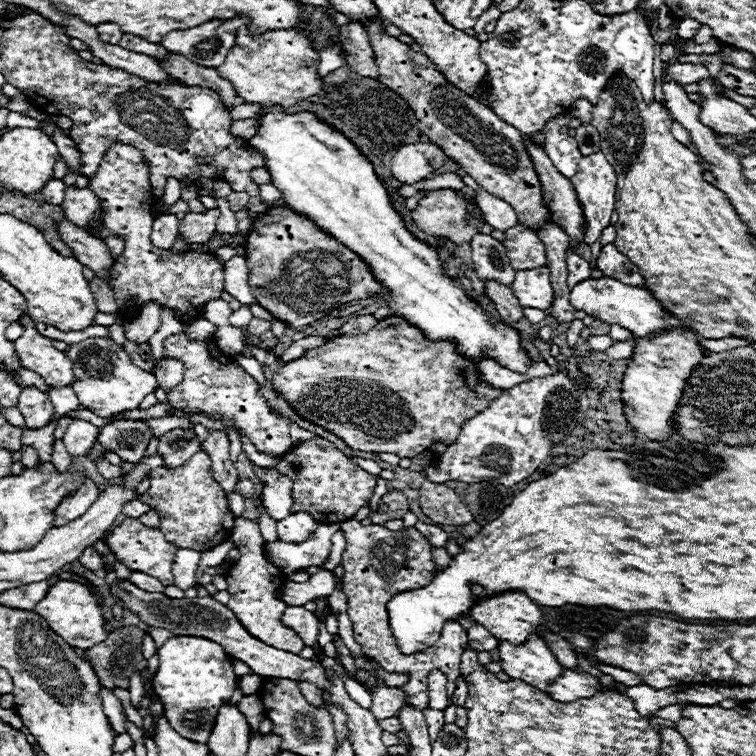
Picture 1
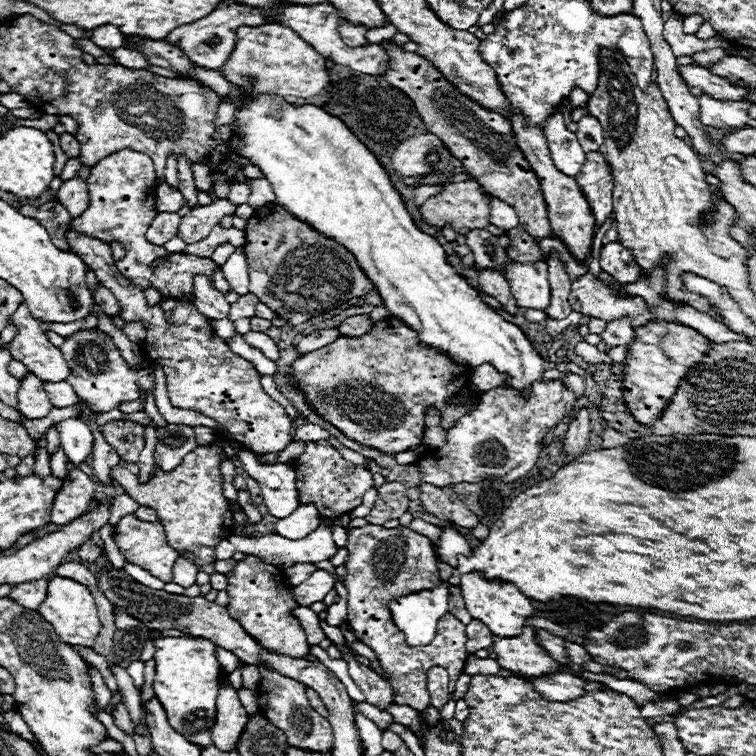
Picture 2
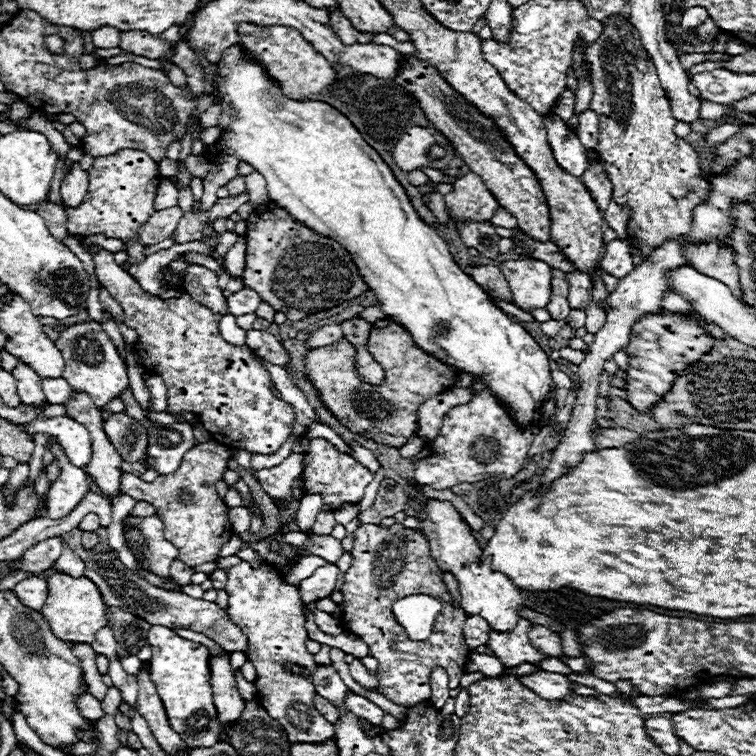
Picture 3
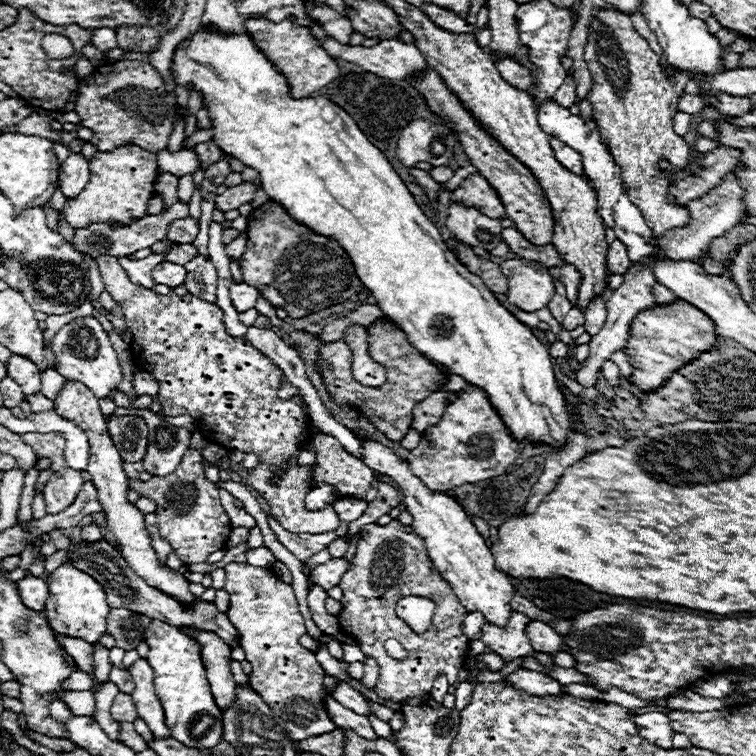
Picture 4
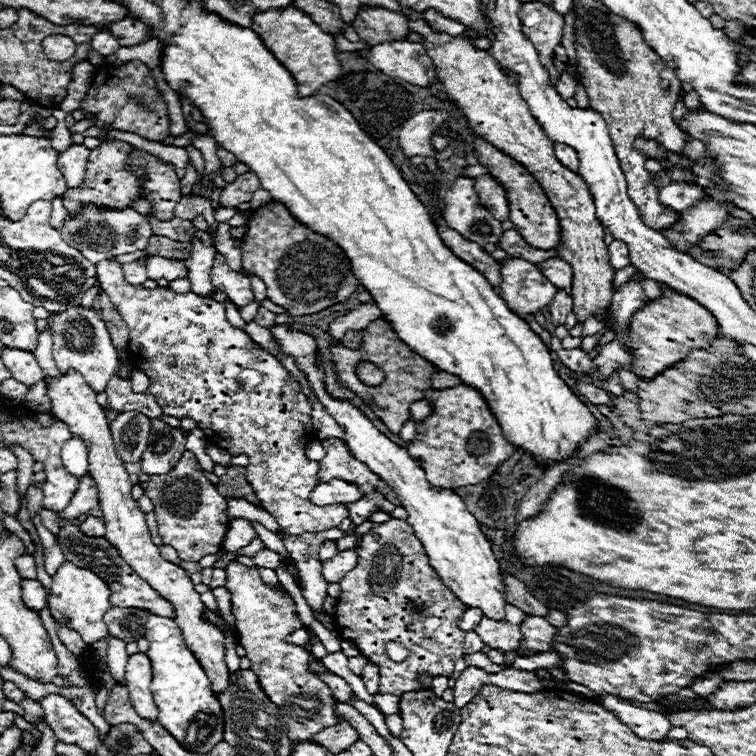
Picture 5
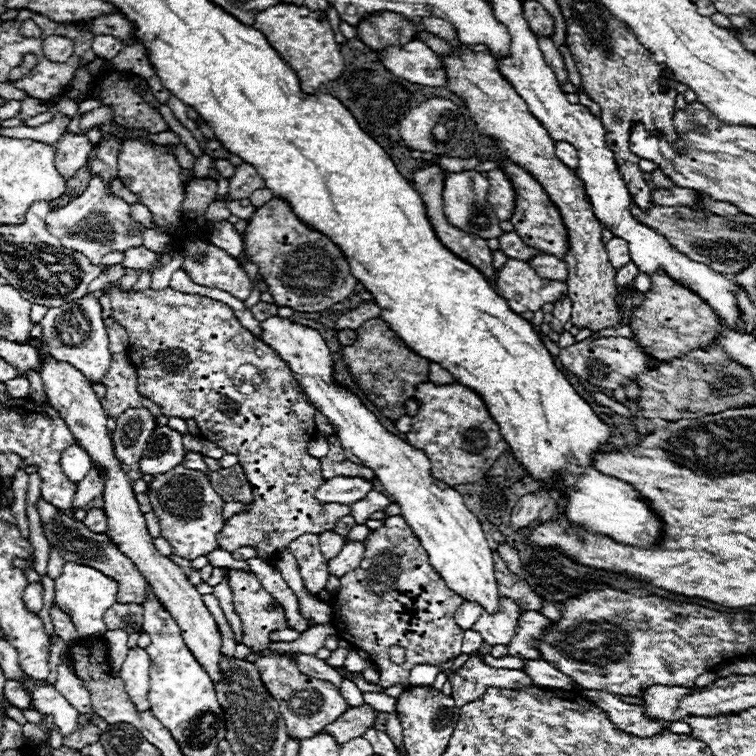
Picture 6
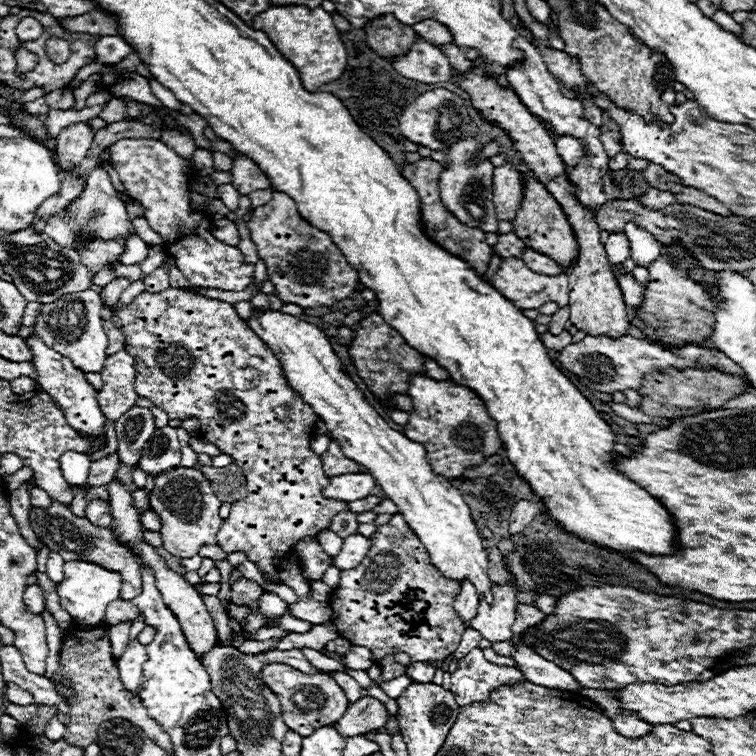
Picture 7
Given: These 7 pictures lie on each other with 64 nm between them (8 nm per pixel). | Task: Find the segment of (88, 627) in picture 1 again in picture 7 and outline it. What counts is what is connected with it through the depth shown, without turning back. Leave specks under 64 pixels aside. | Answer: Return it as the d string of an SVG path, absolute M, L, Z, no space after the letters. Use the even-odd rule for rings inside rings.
M66 562L64 564L64 580L56 588L60 596L60 606L74 618L80 626L100 626L106 614L106 606L120 598L120 586L122 586L122 574L102 568L94 562Z

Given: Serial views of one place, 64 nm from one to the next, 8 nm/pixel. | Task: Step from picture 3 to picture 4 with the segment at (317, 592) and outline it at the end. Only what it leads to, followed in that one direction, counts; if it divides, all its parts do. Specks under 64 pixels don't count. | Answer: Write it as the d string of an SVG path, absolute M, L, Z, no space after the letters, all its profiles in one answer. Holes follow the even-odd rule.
M344 556L342 558L332 558L332 560L314 568L310 584L320 584L328 592L332 586L336 586L340 582L340 578L346 574L348 568L350 568L350 562Z

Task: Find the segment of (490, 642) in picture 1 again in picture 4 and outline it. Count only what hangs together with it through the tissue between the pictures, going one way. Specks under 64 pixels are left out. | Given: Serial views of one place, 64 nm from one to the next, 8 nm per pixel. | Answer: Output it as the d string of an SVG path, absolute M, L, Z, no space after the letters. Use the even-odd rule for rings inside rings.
M468 612L464 622L462 622L462 632L466 634L466 638L474 640L474 638L480 638L480 630L482 630L482 624L484 624L484 616L480 612Z

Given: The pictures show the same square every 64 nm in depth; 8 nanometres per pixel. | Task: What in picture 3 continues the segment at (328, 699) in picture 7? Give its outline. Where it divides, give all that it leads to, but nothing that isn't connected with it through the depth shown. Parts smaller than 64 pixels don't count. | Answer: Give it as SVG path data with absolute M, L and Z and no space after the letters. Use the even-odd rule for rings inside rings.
M242 562L226 568L226 592L230 596L228 618L244 630L248 638L248 660L256 668L256 698L276 718L292 744L296 742L324 742L334 736L334 726L314 708L316 688L308 678L316 670L314 654L306 650L306 620L302 614L302 602L296 586L288 584L282 574L270 564ZM292 666L304 666L304 674L290 672Z

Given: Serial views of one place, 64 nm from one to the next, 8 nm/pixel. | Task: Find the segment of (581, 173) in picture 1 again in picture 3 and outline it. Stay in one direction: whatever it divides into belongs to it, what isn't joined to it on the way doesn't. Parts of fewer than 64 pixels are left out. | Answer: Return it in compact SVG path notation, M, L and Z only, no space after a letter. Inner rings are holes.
M602 166L588 168L588 170L582 174L580 180L582 180L584 186L592 192L592 196L594 196L600 212L604 212L604 206L608 206L608 198L612 196L612 184L610 184L610 180L606 178Z

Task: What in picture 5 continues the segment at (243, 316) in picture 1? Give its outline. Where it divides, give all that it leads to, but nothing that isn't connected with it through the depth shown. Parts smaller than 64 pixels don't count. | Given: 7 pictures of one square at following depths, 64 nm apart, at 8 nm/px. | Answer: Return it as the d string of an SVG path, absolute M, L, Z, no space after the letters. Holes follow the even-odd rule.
M220 252L214 254L214 264L212 264L212 270L210 270L210 278L212 278L212 286L216 286L216 290L226 292L238 308L246 306L254 298L248 276L232 270L228 266L226 258Z

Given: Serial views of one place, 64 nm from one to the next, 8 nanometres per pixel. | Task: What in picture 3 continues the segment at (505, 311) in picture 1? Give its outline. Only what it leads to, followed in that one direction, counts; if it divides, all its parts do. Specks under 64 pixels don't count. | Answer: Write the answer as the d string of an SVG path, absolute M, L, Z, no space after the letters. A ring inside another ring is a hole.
M480 264L480 266L468 266L468 270L472 278L476 278L476 282L480 282L480 286L488 290L488 294L492 294L492 298L504 298L506 302L512 302L508 280L504 278L498 266Z

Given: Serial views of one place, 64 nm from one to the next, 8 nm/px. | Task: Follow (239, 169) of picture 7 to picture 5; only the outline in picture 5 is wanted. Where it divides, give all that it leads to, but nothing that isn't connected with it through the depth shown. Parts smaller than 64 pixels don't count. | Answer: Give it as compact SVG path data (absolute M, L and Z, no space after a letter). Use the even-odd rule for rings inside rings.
M248 170L246 174L240 174L232 184L228 184L226 188L224 188L224 192L220 194L220 204L222 206L226 206L226 208L236 208L236 206L240 206L242 202L250 202L250 198L252 198L252 194L256 192L260 188L260 180L258 180L258 176L252 172L252 170Z

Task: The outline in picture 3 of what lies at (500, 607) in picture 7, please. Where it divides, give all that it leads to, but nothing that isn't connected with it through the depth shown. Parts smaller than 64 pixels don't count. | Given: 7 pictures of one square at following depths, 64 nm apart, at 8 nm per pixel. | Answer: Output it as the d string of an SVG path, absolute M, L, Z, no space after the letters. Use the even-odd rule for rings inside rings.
M520 618L516 624L516 630L508 630L508 632L490 630L488 632L488 648L494 652L494 656L500 658L500 662L506 668L520 666L522 662L538 664L542 658L546 658L544 654L540 654L540 650L536 650L530 644L528 626L530 626L530 620Z

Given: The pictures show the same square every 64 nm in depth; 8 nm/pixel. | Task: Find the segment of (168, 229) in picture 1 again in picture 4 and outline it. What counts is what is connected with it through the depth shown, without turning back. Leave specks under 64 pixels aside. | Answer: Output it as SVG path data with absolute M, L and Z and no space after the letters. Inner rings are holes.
M176 202L176 206L172 206L166 214L154 214L154 216L140 218L140 220L136 220L130 226L124 226L124 228L112 226L108 222L96 222L96 224L88 224L86 228L74 228L72 246L76 250L80 250L82 254L90 256L92 260L96 260L98 256L106 256L106 254L108 256L128 256L128 254L134 254L136 250L142 250L142 248L152 246L152 242L156 242L156 240L164 240L166 238L168 224L172 220L176 220L176 218L190 216L188 209L189 204Z

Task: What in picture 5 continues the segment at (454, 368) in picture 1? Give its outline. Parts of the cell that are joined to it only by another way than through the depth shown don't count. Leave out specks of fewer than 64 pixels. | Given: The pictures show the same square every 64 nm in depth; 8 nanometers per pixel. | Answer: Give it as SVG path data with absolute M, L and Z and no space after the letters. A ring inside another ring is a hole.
M378 318L378 320L370 322L362 330L362 348L360 350L350 350L350 348L338 344L338 346L332 346L330 352L332 352L332 360L336 364L336 374L338 374L340 382L344 382L354 394L358 394L368 406L372 406L376 410L376 416L394 434L398 434L402 424L410 418L410 408L408 406L416 400L422 400L424 390L432 388L430 378L432 378L432 372L434 372L434 364L424 360L422 356L418 356L412 348L408 348L406 342L402 342L396 336L392 326L384 318ZM360 360L368 360L368 362L376 364L386 374L386 378L380 386L366 386L364 382L358 380L356 368L358 368Z

